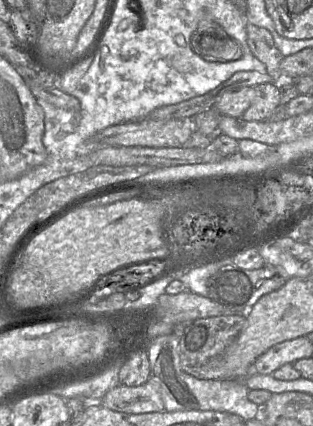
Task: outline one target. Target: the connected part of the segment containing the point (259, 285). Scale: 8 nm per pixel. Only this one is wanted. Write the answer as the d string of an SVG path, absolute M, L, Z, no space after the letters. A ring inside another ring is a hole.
M227 264L208 279L208 298L230 310L231 315L246 314L260 297L280 289L286 281L286 279L277 274L272 266L246 270L234 264Z

